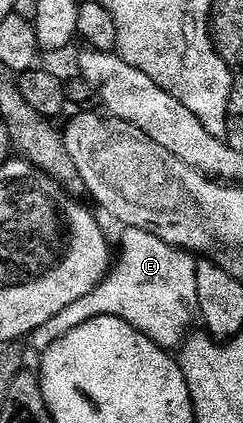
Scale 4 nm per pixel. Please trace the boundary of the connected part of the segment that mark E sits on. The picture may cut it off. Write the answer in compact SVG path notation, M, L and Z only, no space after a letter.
M126 227L123 232L122 255L120 258L118 255L116 266L106 279L32 333L31 342L37 351L46 351L77 326L99 316L119 317L128 321L159 348L175 350L186 341L189 328L199 312L199 264L195 262L196 257L173 247L146 228Z

